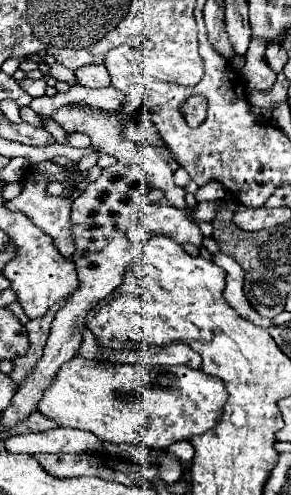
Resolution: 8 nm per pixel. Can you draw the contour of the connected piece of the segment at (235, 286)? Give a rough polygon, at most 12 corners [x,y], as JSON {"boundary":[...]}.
{"boundary":[[215,253],[227,273],[225,299],[243,319],[263,329],[275,329],[273,319],[263,319],[243,293],[243,269],[225,253]]}

